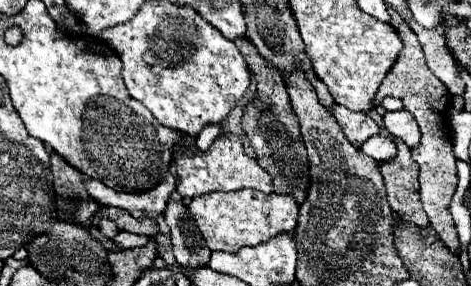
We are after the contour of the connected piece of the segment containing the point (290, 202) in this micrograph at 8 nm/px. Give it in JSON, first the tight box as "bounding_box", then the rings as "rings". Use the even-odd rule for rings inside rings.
{"bounding_box":[187,189,298,253],"rings":[[[254,189],[200,195],[192,199],[187,207],[196,226],[202,231],[208,249],[224,253],[238,253],[242,247],[256,247],[274,235],[292,233],[298,217],[298,205],[294,199],[290,199],[290,195],[266,195]]]}

